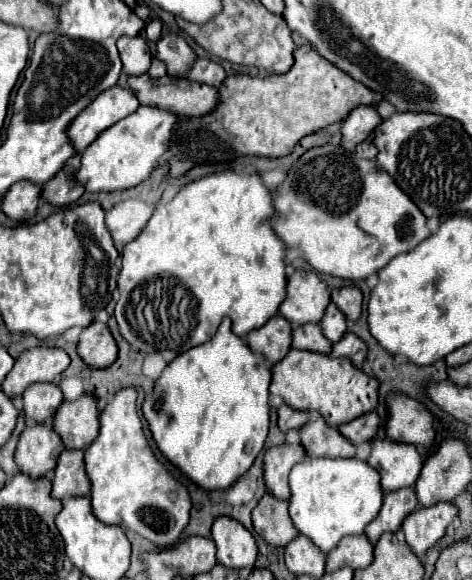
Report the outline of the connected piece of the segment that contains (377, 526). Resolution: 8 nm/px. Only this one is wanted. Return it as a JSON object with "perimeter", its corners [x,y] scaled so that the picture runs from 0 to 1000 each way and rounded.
{"perimeter":[[[856,840],[856,843],[831,847],[831,850],[818,850],[814,871],[809,871],[801,891],[788,902],[780,902],[780,909],[775,909],[775,926],[788,936],[797,936],[801,926],[809,922],[809,916],[839,919],[847,912],[856,891],[864,884],[873,884],[877,878],[886,878],[877,840]]]}

